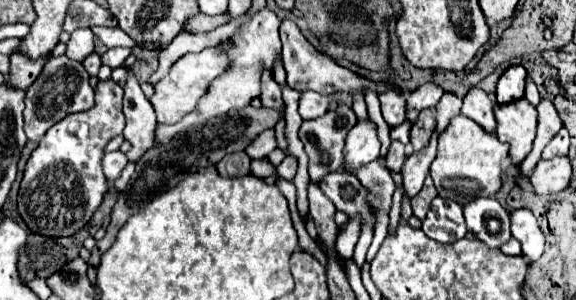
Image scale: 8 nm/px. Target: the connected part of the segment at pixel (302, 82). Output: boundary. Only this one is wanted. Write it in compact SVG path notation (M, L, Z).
M283 20L279 30L281 30L281 42L283 42L283 64L285 64L285 70L287 70L287 84L289 84L291 88L295 88L295 90L299 90L299 92L313 90L313 92L323 94L323 96L333 94L333 92L349 92L349 94L353 94L353 92L357 92L357 90L363 92L365 86L373 88L377 94L381 94L383 90L391 88L391 86L387 86L387 84L373 84L371 80L365 80L365 78L357 76L355 72L339 66L339 64L337 64L335 60L331 60L329 56L317 52L317 50L313 48L313 44L309 44L309 40L301 34L299 26L297 26L293 20Z

